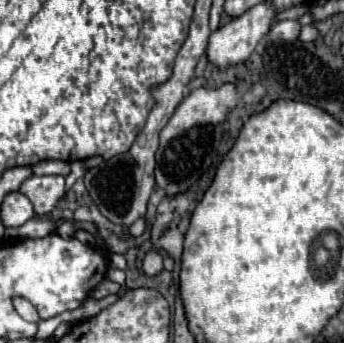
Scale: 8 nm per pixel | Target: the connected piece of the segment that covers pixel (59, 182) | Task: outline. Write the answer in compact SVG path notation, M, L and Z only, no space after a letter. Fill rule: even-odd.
M33 176L27 178L19 188L35 206L37 216L49 214L65 194L63 176Z

